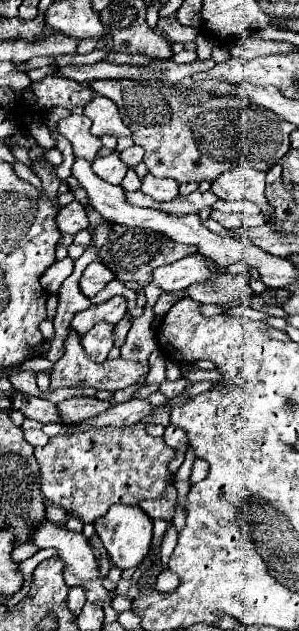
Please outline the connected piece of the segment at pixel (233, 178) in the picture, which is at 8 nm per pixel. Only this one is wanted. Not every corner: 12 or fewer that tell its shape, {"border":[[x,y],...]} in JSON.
{"border":[[231,168],[211,184],[221,200],[265,198],[265,172]]}

